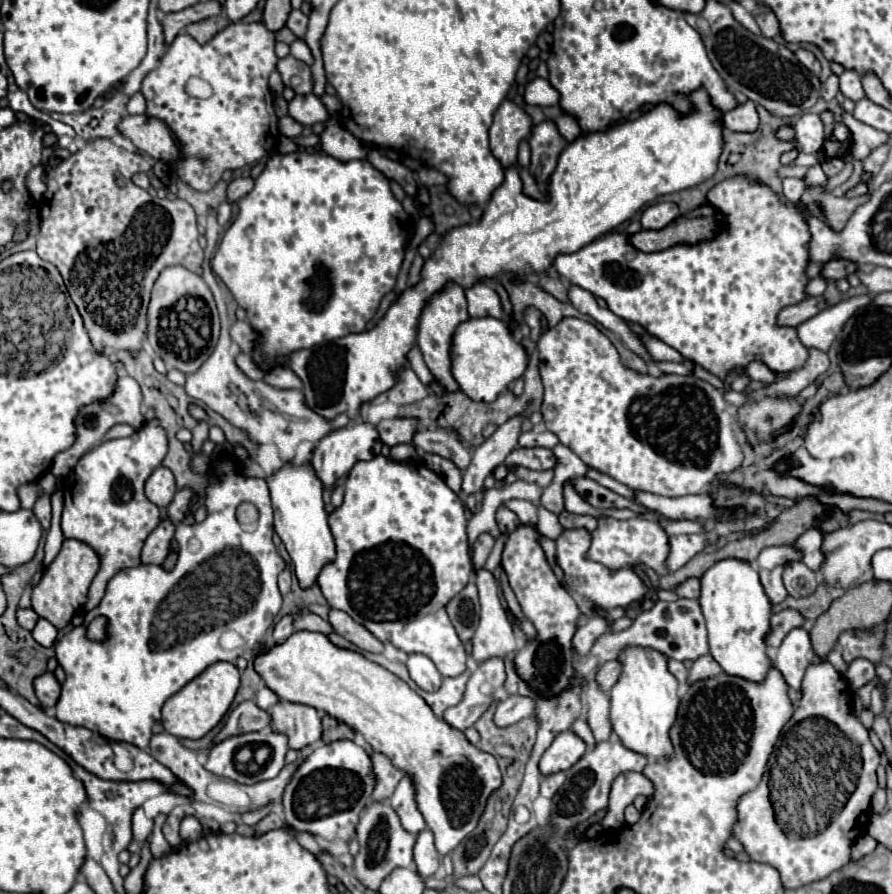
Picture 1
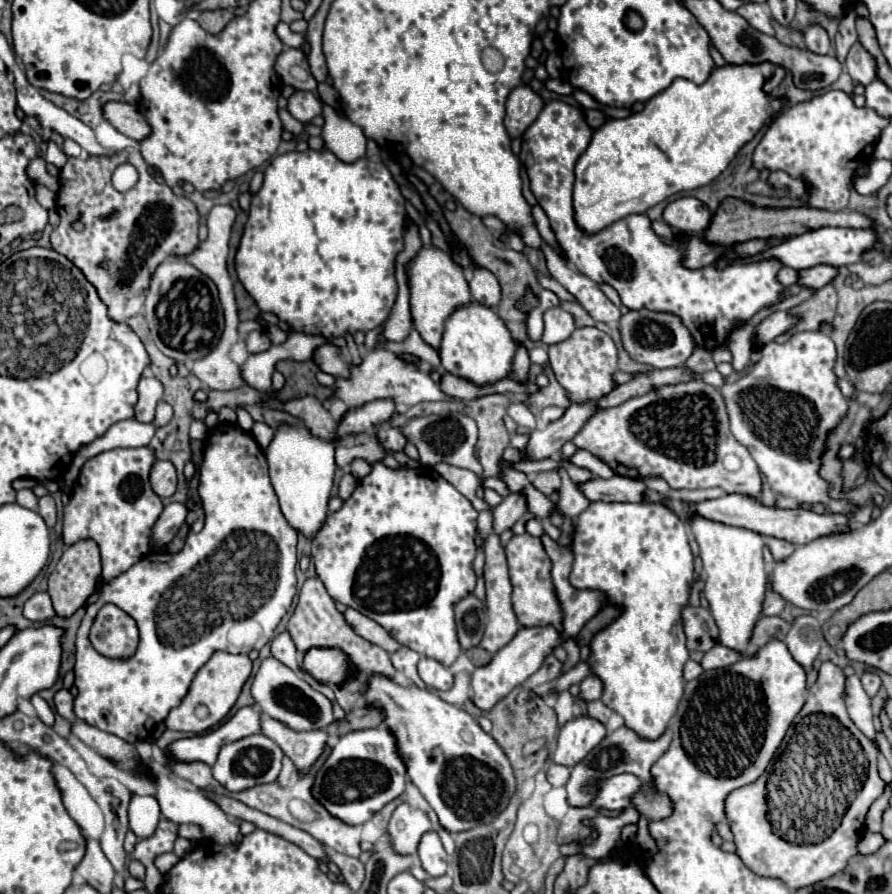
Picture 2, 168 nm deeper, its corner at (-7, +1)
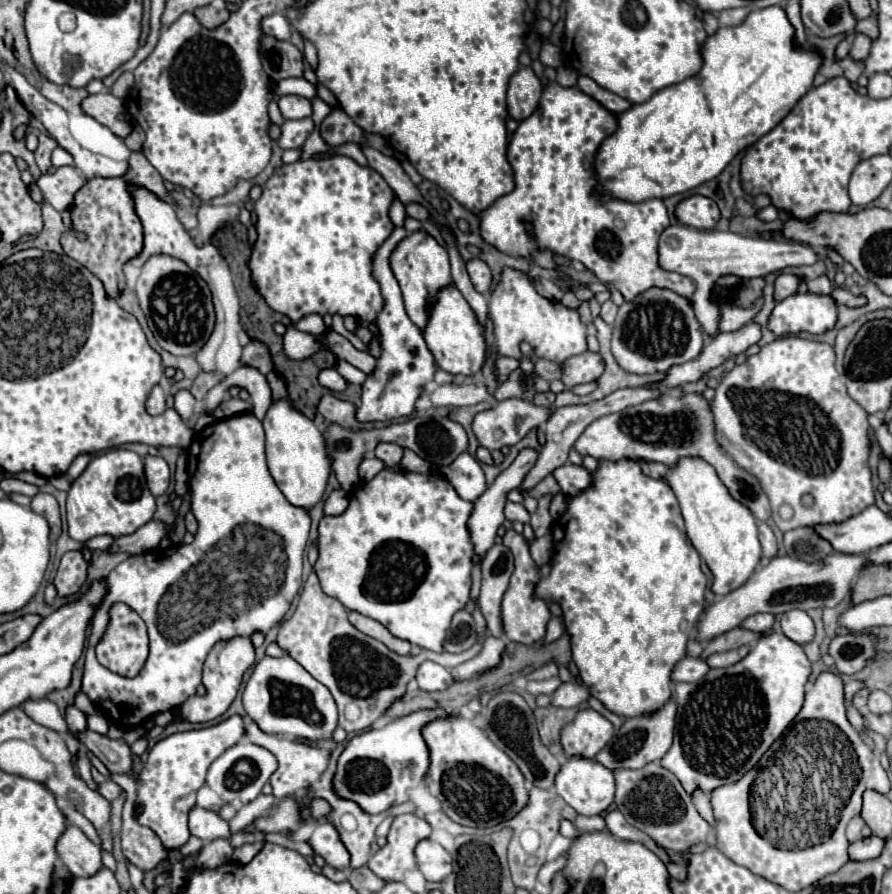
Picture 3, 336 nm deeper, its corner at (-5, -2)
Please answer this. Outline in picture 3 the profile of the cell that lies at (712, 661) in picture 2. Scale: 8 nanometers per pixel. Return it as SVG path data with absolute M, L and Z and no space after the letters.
M741 646L737 650L729 650L729 652L721 652L721 654L715 654L715 656L709 656L707 658L707 664L711 668L727 668L727 666L733 666L737 664L741 658L745 658L749 652L749 646Z

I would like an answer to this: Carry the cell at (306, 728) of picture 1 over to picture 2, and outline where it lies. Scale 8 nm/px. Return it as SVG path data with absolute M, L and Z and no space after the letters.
M269 715L261 717L261 729L283 749L283 753L295 763L299 773L307 773L311 769L329 739L325 729L293 731L285 723L271 719Z

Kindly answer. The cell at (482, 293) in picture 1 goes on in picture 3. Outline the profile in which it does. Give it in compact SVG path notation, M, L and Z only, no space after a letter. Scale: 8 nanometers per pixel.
M471 258L467 262L467 272L469 272L471 282L473 282L473 286L475 286L477 292L485 294L491 288L491 270L489 270L489 266L483 260Z

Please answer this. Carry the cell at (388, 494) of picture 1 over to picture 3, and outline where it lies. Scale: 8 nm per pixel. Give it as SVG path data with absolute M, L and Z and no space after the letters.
M381 470L373 480L361 482L349 508L339 516L323 516L319 522L319 560L315 572L325 594L337 598L345 608L379 620L393 636L421 648L443 652L443 636L451 618L469 600L473 548L467 536L471 502L463 500L441 472L393 472Z

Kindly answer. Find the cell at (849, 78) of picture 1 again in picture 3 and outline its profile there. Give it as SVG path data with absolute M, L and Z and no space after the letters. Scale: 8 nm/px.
M855 34L851 56L855 60L865 60L869 56L869 48L871 48L871 38L865 36L865 34Z

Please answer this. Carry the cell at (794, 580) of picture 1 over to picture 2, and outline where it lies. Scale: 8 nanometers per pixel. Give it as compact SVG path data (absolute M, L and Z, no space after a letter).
M767 537L765 543L769 545L771 553L773 553L773 559L775 561L785 561L787 557L791 557L791 553L795 551L795 547L789 543L789 541L783 541L783 539L775 539L775 537Z

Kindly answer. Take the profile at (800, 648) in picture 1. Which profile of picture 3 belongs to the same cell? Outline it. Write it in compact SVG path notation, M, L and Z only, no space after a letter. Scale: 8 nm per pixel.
M789 610L781 616L781 628L783 634L797 644L807 644L815 636L815 626L813 620L809 618L807 612L803 610Z

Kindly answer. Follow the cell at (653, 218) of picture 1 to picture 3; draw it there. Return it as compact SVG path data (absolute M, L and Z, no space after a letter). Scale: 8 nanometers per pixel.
M699 194L679 202L675 214L681 220L681 224L697 228L697 230L713 230L713 226L721 218L719 206L711 198L699 196Z

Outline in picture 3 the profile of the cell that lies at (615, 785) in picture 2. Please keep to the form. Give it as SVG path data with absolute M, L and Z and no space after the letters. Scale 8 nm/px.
M569 756L565 764L561 766L557 778L555 778L555 792L571 806L577 810L577 814L583 816L593 816L605 812L615 796L615 778L611 772L601 766L595 758L583 758L583 756Z

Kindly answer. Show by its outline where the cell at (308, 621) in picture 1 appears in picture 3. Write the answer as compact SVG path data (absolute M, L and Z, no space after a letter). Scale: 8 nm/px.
M315 572L309 574L293 616L281 624L277 644L331 690L339 706L339 726L345 732L367 730L391 708L395 700L401 700L421 662L433 660L445 668L453 668L473 658L473 650L459 656L451 656L447 652L435 654L431 650L421 650L417 656L395 654L383 642L359 632L347 620L347 608L321 590Z

